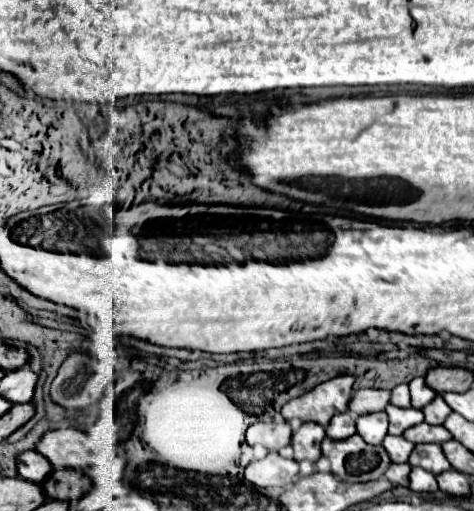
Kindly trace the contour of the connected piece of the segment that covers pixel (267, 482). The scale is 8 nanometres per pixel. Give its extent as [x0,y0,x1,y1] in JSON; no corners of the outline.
[245,451,299,487]

